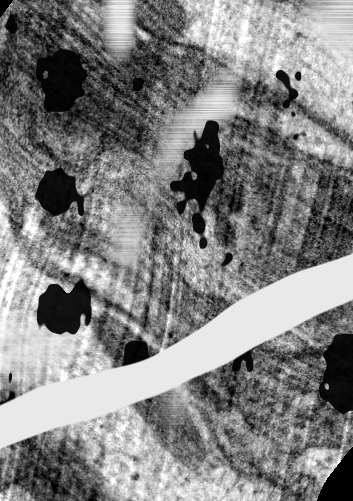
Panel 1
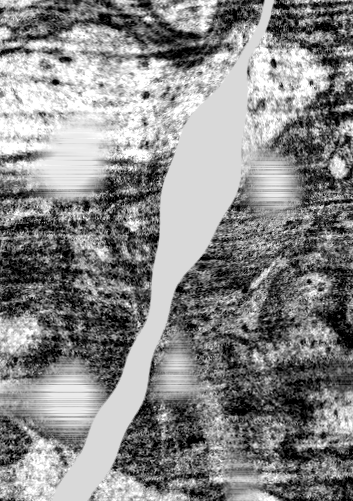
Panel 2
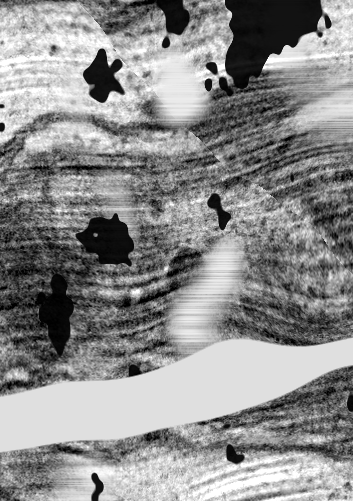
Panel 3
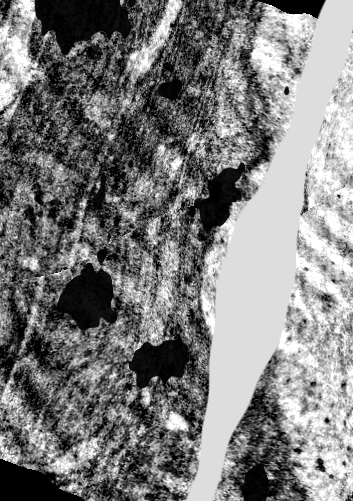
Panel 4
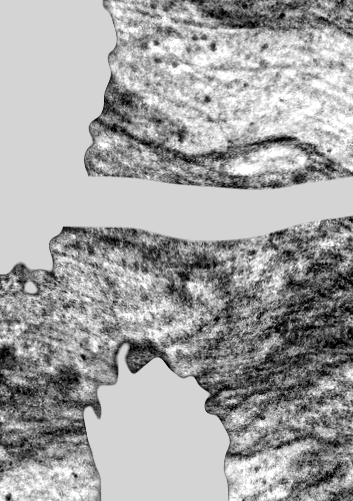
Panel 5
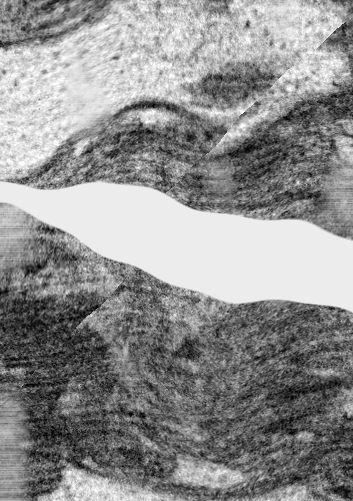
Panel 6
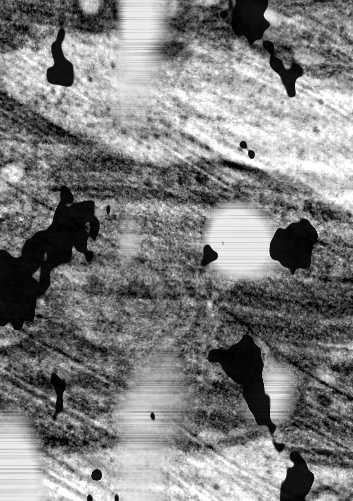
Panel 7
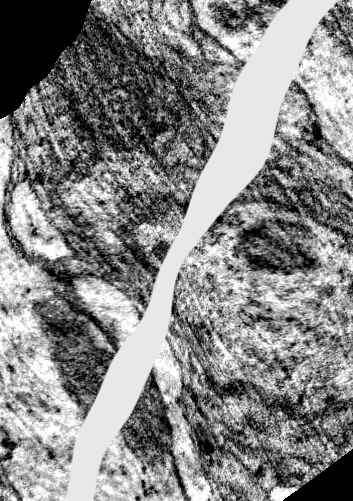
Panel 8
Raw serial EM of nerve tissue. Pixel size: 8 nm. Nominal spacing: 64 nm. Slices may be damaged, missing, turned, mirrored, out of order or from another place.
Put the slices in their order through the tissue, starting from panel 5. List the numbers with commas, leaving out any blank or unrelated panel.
5, 8, 3, 1, 6, 7, 4, 2

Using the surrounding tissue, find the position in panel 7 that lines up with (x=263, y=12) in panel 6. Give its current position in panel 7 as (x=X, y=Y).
(x=95, y=51)

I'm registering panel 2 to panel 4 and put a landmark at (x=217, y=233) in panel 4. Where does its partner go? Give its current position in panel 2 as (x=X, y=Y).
(x=114, y=154)

